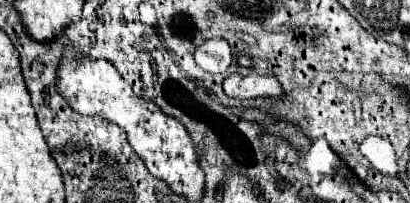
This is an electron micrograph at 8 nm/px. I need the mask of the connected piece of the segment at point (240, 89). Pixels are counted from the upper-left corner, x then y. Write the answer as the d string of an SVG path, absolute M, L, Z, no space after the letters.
M232 73L224 79L224 91L228 97L234 99L260 99L260 97L270 97L270 99L284 99L286 91L282 89L280 81L276 75L240 75Z

